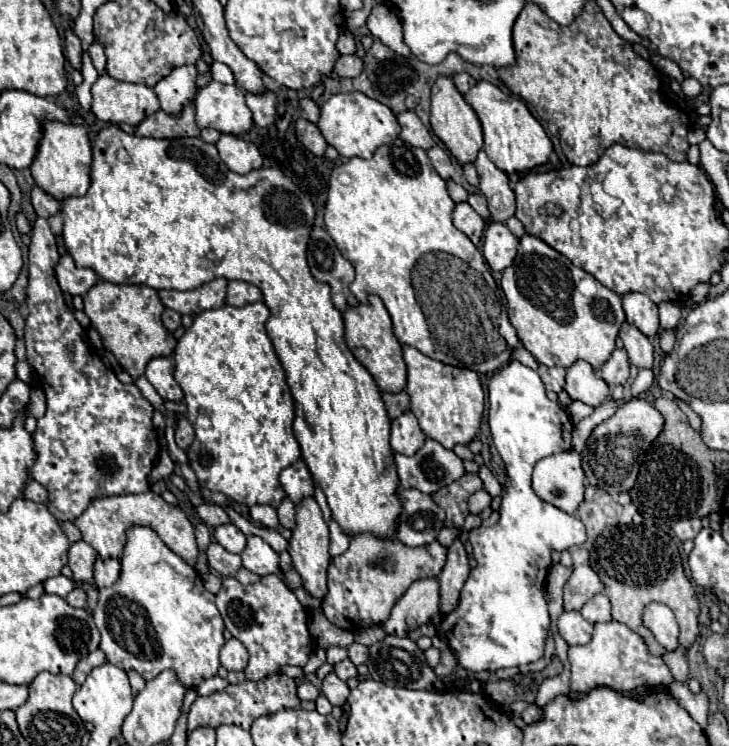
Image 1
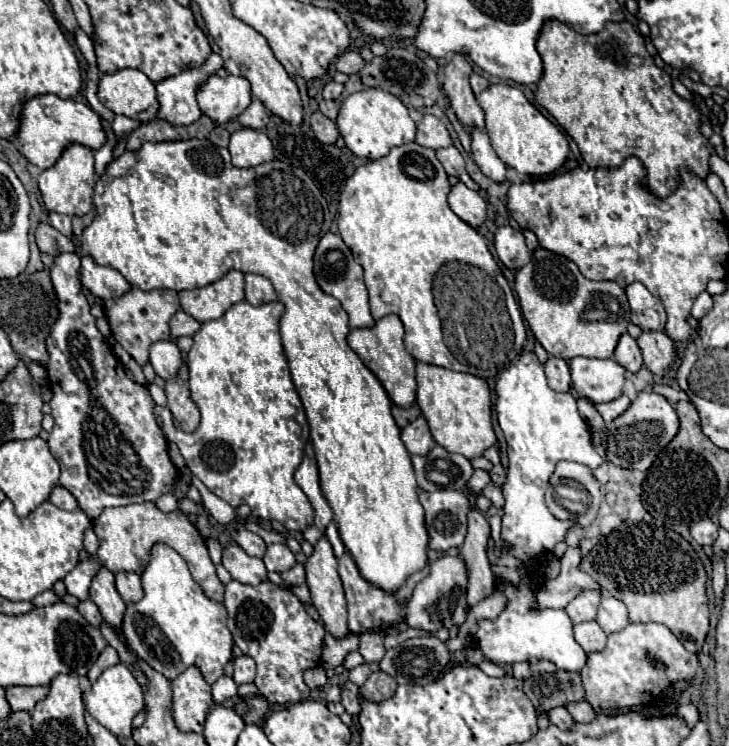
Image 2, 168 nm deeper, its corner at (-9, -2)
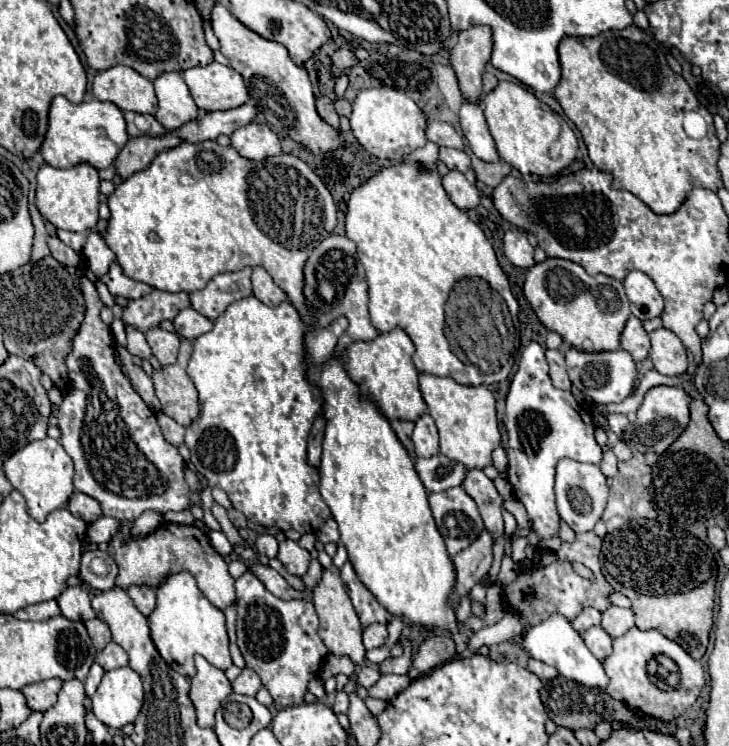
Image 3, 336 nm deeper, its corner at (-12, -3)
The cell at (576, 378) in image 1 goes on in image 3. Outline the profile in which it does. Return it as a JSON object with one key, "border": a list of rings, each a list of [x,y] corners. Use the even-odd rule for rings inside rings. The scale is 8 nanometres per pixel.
{"border":[[[568,349],[564,353],[570,381],[576,385],[586,397],[600,405],[610,405],[610,403],[622,403],[634,389],[636,381],[636,363],[632,361],[630,353],[624,353],[622,349],[612,351],[612,353],[580,353],[576,349]]]}

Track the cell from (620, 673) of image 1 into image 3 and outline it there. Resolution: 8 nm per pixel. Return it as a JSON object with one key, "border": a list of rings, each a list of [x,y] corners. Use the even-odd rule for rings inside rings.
{"border":[[[632,627],[626,635],[616,637],[614,639],[614,651],[612,651],[612,655],[604,659],[604,671],[608,675],[608,685],[606,685],[604,691],[612,699],[618,699],[618,701],[626,703],[632,709],[640,709],[646,715],[652,715],[652,717],[662,719],[662,721],[674,721],[680,713],[688,711],[694,705],[694,701],[698,699],[698,695],[704,689],[704,685],[706,685],[706,677],[704,677],[702,665],[696,659],[692,659],[676,641],[668,639],[658,629],[640,631],[638,627]],[[656,653],[668,655],[678,665],[678,669],[680,669],[680,683],[672,691],[660,691],[650,681],[650,677],[646,673],[646,663]]]}

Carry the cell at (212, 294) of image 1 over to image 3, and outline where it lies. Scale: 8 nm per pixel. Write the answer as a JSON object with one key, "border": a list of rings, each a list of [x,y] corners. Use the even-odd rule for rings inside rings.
{"border":[[[244,267],[240,271],[220,273],[216,277],[212,277],[204,289],[190,293],[190,305],[200,315],[214,321],[220,313],[224,313],[224,309],[232,301],[244,299],[252,293],[250,275],[252,275],[250,267]]]}

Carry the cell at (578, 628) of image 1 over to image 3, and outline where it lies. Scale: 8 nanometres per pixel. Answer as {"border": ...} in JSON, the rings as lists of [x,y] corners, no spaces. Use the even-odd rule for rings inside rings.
{"border":[[[600,625],[586,629],[582,633],[582,639],[584,639],[586,647],[594,653],[594,657],[600,659],[600,661],[606,659],[612,653],[612,637]]]}

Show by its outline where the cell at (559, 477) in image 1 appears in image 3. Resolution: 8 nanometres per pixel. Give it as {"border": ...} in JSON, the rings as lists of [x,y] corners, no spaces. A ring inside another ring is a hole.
{"border":[[[564,459],[556,467],[554,495],[556,495],[556,509],[562,521],[566,521],[576,533],[592,531],[592,527],[602,517],[602,511],[606,507],[606,499],[608,499],[606,477],[602,475],[598,465]]]}

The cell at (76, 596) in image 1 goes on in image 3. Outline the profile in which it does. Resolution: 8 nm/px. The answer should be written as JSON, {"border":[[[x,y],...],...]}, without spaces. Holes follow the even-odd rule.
{"border":[[[98,617],[86,621],[84,625],[86,625],[86,629],[88,629],[88,633],[90,633],[92,641],[94,641],[94,645],[98,647],[98,651],[102,651],[110,643],[110,629],[108,629],[108,625],[102,619],[98,619]]]}

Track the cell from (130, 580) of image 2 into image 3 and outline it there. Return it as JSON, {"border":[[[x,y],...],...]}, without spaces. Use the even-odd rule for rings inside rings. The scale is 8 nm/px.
{"border":[[[130,585],[130,587],[126,589],[126,593],[130,595],[130,599],[134,601],[136,609],[138,609],[142,615],[148,617],[148,613],[152,613],[152,609],[154,609],[154,605],[156,605],[156,591],[154,591],[152,587],[146,587],[146,585],[142,585],[142,587]]]}

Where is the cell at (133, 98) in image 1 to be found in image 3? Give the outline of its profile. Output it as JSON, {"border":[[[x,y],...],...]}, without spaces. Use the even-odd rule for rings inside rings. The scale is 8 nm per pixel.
{"border":[[[116,65],[100,71],[94,77],[92,93],[100,101],[114,103],[120,111],[134,111],[142,115],[156,113],[156,95],[152,81],[142,77],[132,67]]]}

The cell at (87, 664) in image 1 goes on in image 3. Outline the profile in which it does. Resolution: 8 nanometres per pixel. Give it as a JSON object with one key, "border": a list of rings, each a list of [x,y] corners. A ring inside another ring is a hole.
{"border":[[[110,641],[110,643],[98,653],[97,661],[105,671],[110,671],[116,669],[116,667],[128,665],[128,655],[126,655],[126,651],[124,651],[120,645],[116,645],[114,641]]]}

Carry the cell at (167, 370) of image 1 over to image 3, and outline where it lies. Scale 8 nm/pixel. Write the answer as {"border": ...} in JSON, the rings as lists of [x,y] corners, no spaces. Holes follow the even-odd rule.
{"border":[[[150,329],[146,333],[146,341],[152,349],[152,355],[162,365],[174,365],[176,363],[176,355],[178,355],[178,347],[180,347],[178,335],[170,333],[166,329]]]}

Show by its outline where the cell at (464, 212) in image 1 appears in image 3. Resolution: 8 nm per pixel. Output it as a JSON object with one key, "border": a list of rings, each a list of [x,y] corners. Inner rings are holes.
{"border":[[[450,171],[448,175],[442,177],[442,185],[444,185],[450,201],[452,201],[458,209],[470,211],[470,209],[476,209],[476,207],[480,205],[480,193],[478,193],[476,185],[468,183],[462,173]]]}

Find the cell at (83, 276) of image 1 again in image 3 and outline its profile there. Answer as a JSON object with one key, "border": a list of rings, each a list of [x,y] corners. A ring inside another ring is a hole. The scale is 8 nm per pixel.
{"border":[[[112,263],[110,269],[108,269],[108,273],[102,275],[100,281],[110,289],[110,293],[112,293],[114,297],[138,299],[138,297],[144,297],[144,295],[148,295],[148,293],[152,291],[150,285],[138,283],[138,281],[126,277],[126,275],[122,273],[122,269],[120,269],[118,263]]]}

